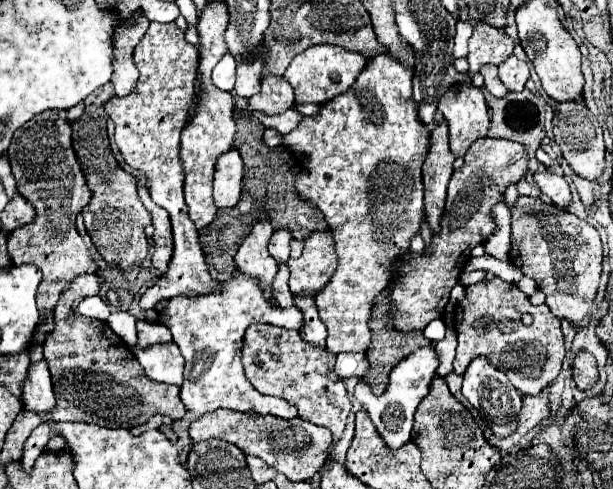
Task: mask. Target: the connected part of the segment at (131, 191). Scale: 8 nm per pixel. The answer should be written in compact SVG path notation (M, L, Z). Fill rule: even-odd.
M83 112L73 122L73 148L77 158L81 162L87 162L87 182L93 190L91 202L81 212L85 218L85 228L107 266L121 268L125 272L125 278L133 282L149 250L143 230L151 222L151 216L137 196L137 180L119 168L109 148L107 120L97 112Z

